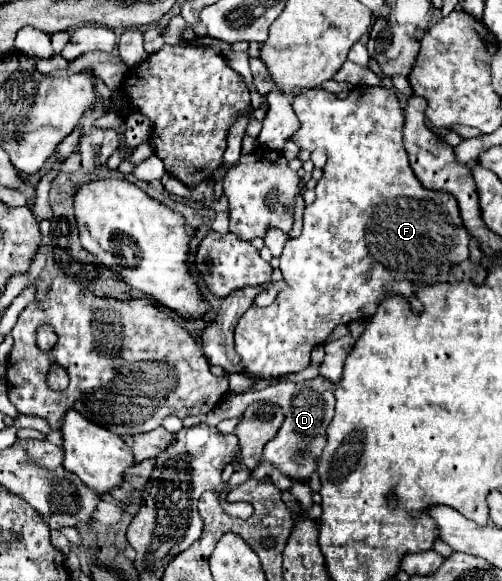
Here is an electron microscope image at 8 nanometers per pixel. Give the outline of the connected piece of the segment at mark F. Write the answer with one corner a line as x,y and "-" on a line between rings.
356,86
354,90
348,92
346,98
338,98
330,92
324,92
322,88
314,88
308,90
300,96
296,96
292,100
292,108
300,120
300,128
298,132
292,136
292,142
300,148
306,150
324,150
328,154
328,162
324,166
324,176
318,180
316,184
316,200
306,206
304,210
304,232
298,238
292,238
286,246
284,252
280,256
280,270
284,272
284,280
288,284
288,290
280,290
276,300
266,306
266,308
250,308
238,322
236,326
236,352
244,364
244,376
256,380
256,378
276,378
276,376
286,376
292,372
300,372
308,366
310,362
310,350
320,344
334,326
338,324
350,324
354,320
368,320
368,316
372,316
372,312
376,312
376,304
380,302
380,294
382,292
396,292
396,294
404,294
404,298
412,300
412,308
416,308
420,312
420,302
414,298
414,286
418,284
436,284
436,282
446,282
448,280
448,270
450,266
462,262
468,258
468,230
462,224
460,212
458,212
458,204
456,200
452,200
452,196
442,194
442,192
432,192
426,190
414,176
410,164
408,164
408,154
402,146
402,124
404,124
404,116
402,116
402,108
398,104
398,98
394,94
394,90
388,88
380,88
380,86

